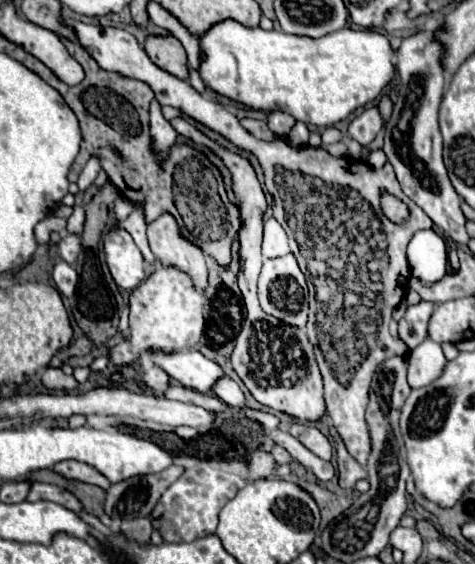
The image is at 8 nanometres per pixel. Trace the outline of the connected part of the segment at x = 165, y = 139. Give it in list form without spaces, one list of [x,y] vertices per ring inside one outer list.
[[[152,100],[150,104],[150,134],[154,140],[154,148],[164,156],[166,150],[178,140],[178,132],[172,128],[172,124],[164,118],[162,106],[158,100]]]

